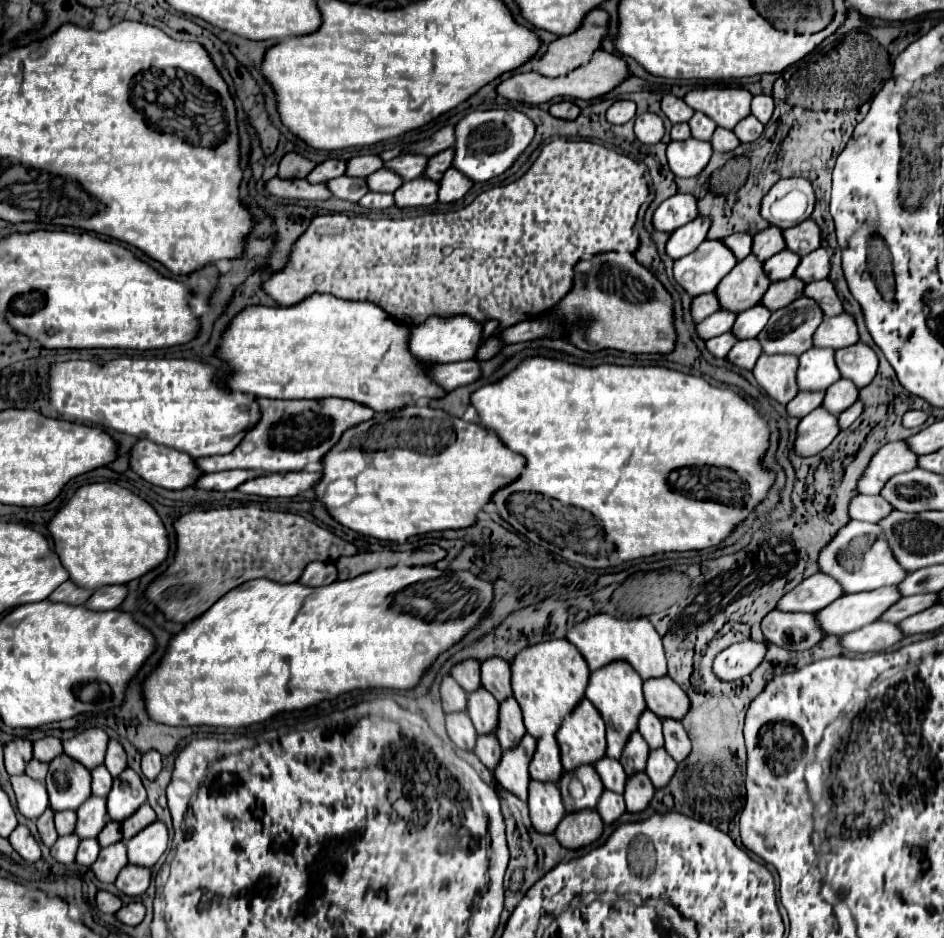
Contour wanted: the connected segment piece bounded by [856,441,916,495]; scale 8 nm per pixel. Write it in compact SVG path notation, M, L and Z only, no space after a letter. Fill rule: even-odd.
M904 441L886 443L884 447L880 447L880 451L876 451L876 455L872 455L868 467L864 469L864 475L860 475L860 479L856 481L858 493L878 495L892 475L912 471L914 467L916 455Z

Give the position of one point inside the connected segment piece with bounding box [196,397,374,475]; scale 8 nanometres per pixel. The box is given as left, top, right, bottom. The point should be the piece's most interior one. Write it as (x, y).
(290, 434)

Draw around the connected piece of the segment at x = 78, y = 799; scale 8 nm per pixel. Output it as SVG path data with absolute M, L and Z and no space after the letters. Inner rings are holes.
M66 753L58 755L58 759L52 759L52 763L48 765L46 787L50 795L50 807L54 811L76 811L92 795L90 771Z

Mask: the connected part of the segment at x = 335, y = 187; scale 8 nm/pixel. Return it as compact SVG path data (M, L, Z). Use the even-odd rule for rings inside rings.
M346 175L330 179L326 187L328 187L328 191L332 191L332 197L352 201L352 203L360 201L368 193L364 179L354 179L354 177L346 177Z

